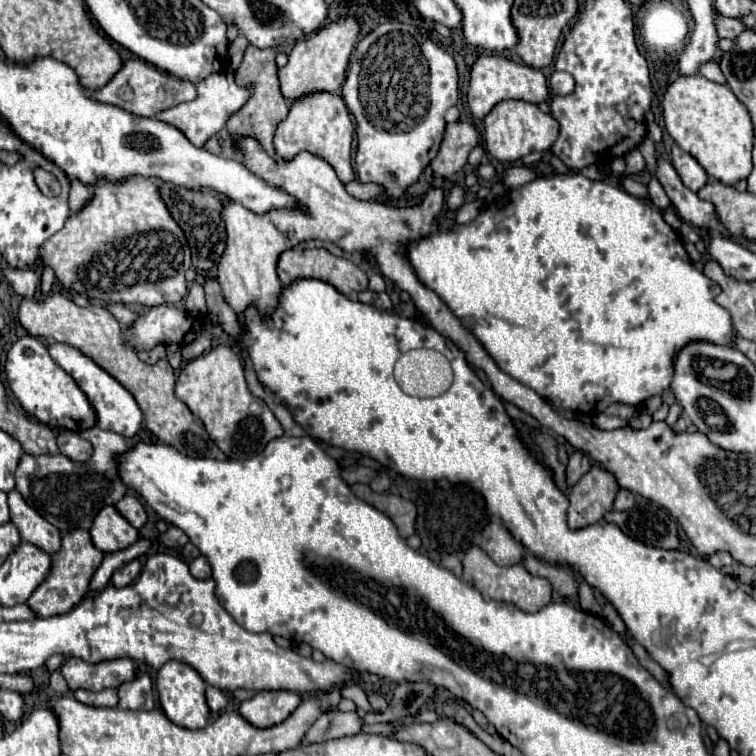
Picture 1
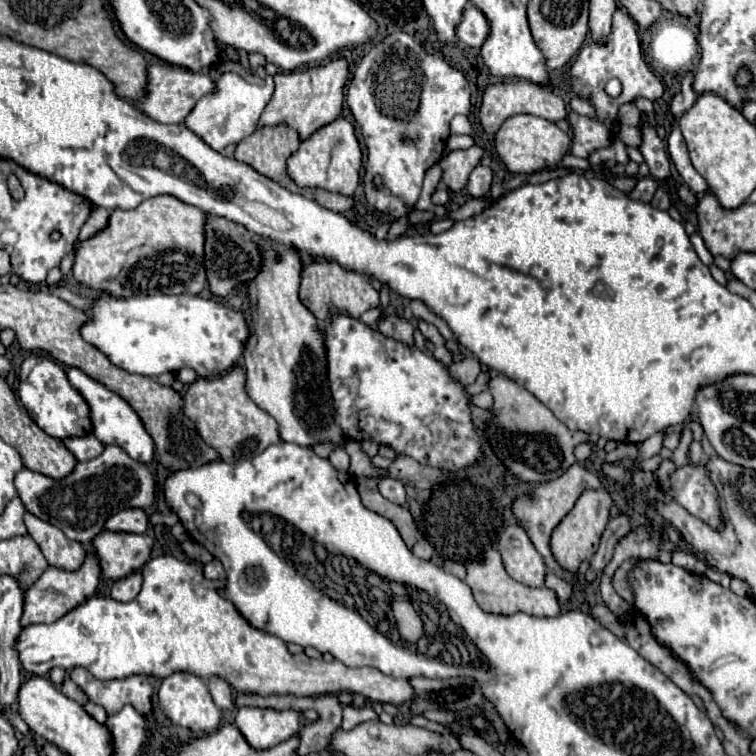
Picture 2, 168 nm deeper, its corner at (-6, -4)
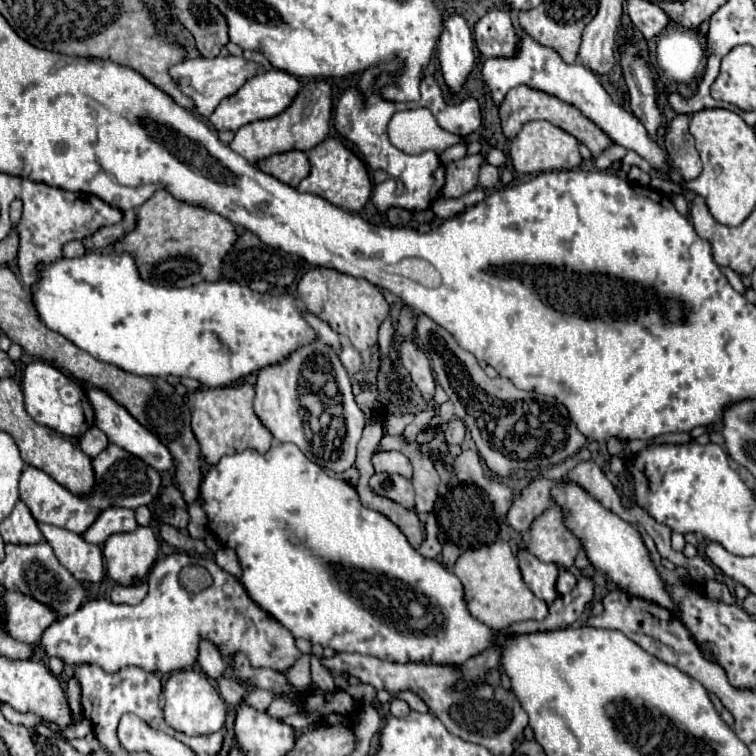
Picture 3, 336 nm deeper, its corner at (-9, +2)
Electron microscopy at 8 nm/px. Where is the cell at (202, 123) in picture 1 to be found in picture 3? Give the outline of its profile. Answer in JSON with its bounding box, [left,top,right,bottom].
[210,70,300,132]

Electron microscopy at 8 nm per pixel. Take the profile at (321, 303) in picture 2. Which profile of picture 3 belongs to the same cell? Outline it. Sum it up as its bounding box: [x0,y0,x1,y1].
[298,266,390,352]

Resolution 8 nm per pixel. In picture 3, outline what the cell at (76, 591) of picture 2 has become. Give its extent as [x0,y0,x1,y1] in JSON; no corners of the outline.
[4,592,56,644]

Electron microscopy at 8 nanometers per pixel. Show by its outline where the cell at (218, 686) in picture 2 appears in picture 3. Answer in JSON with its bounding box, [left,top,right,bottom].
[198,642,226,682]

